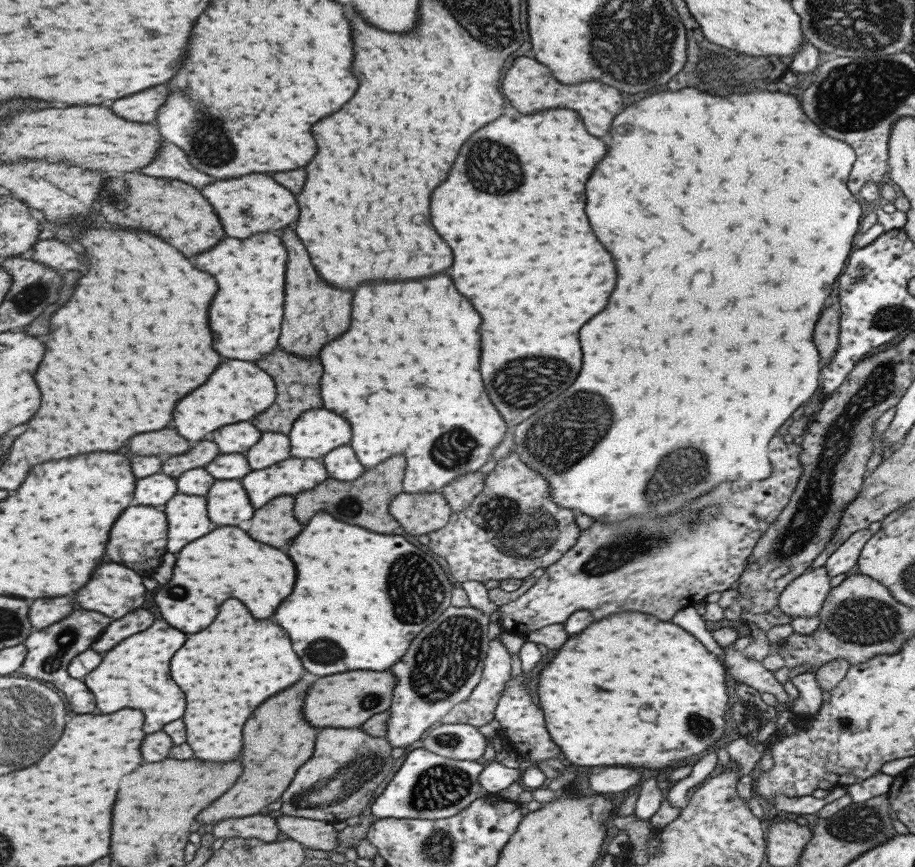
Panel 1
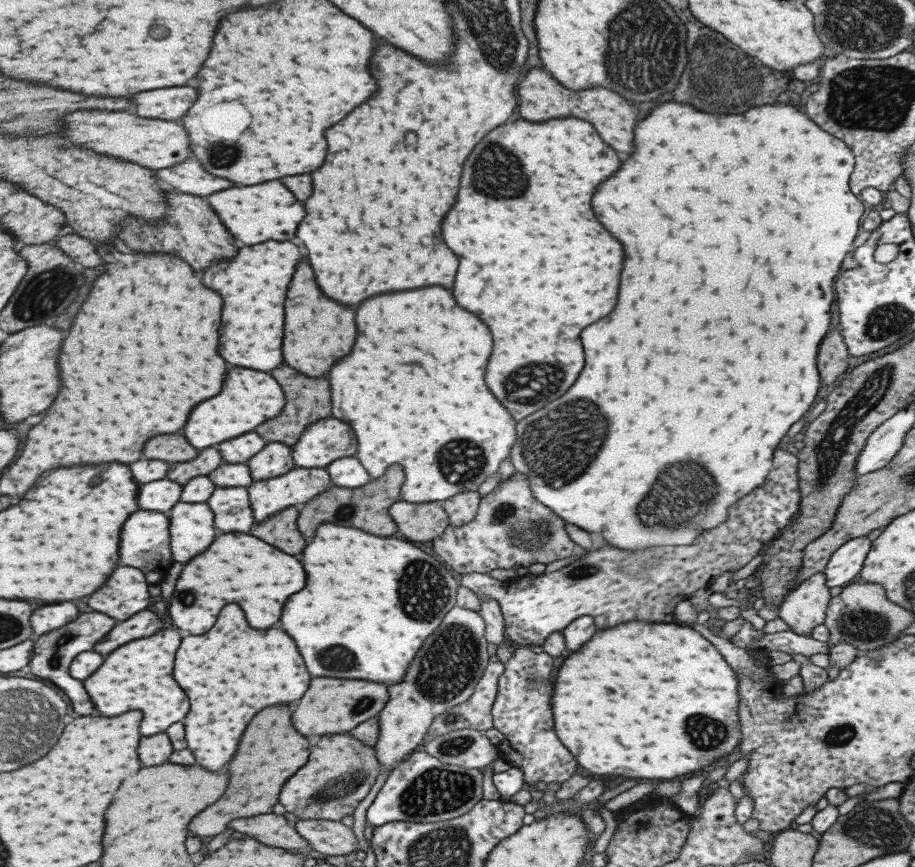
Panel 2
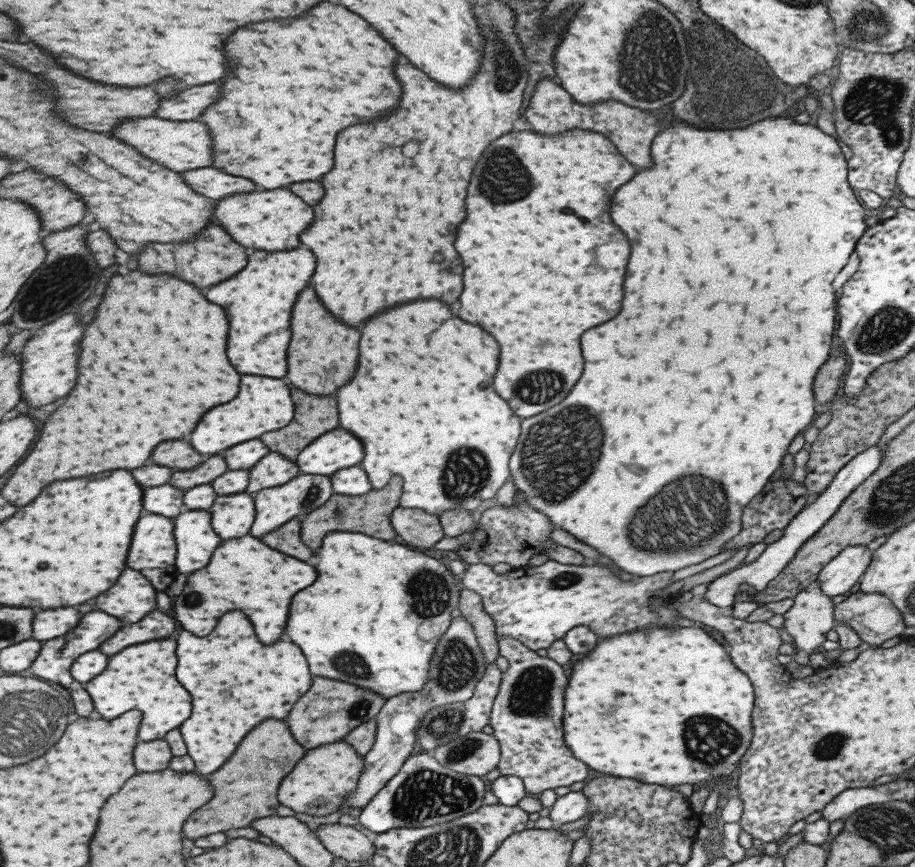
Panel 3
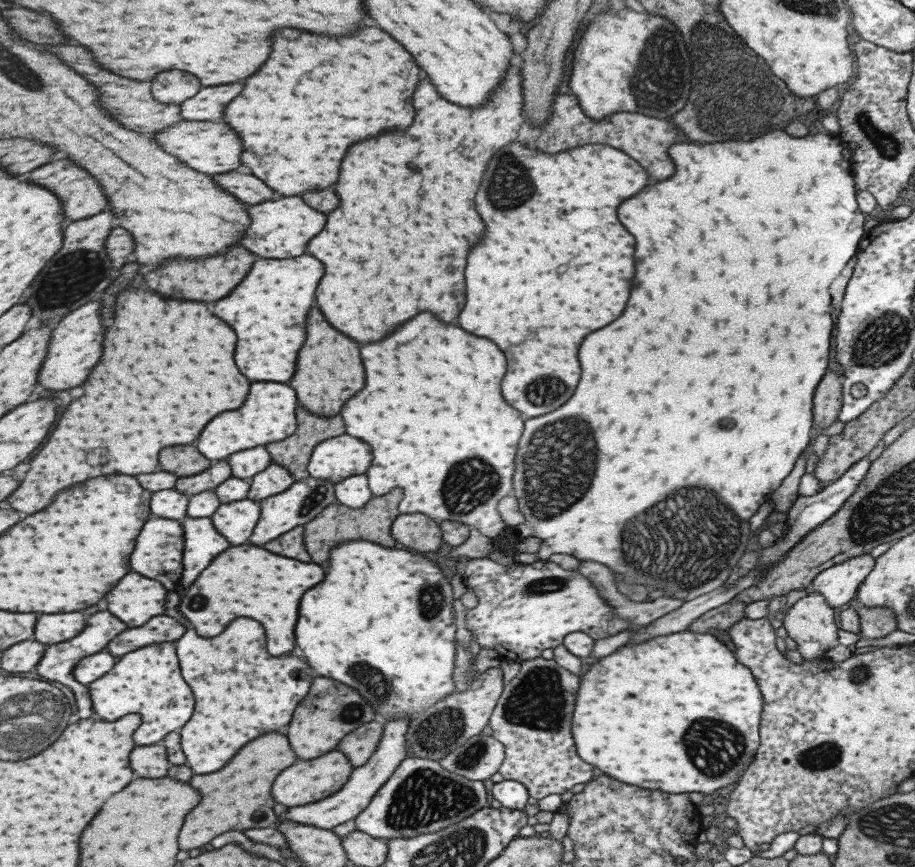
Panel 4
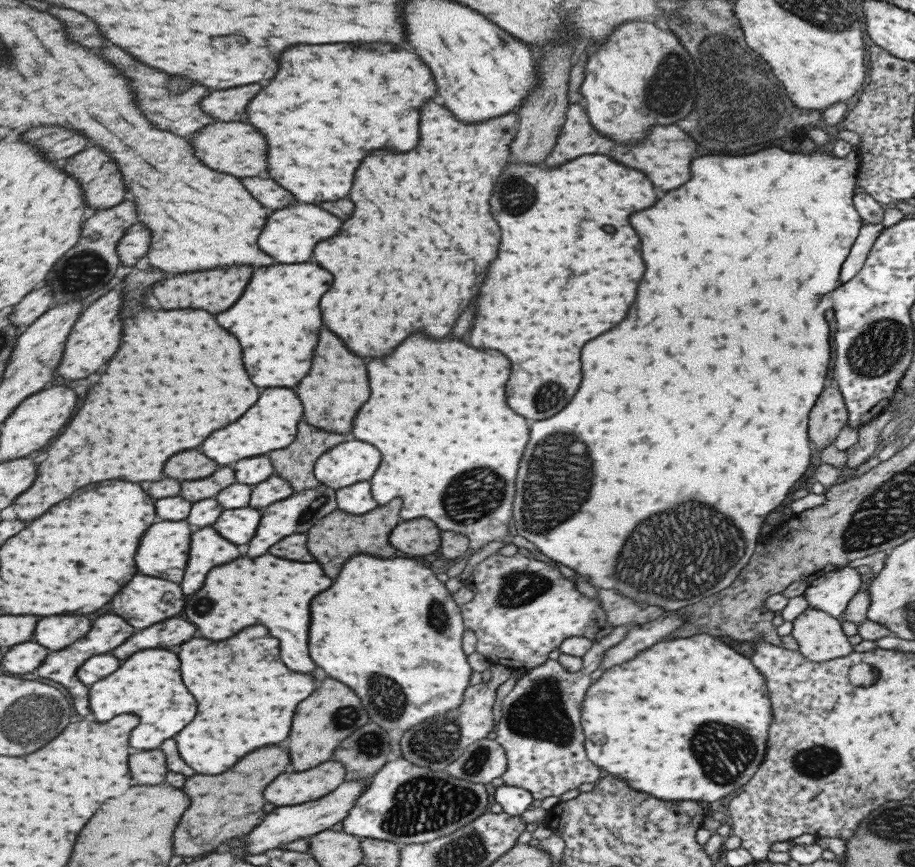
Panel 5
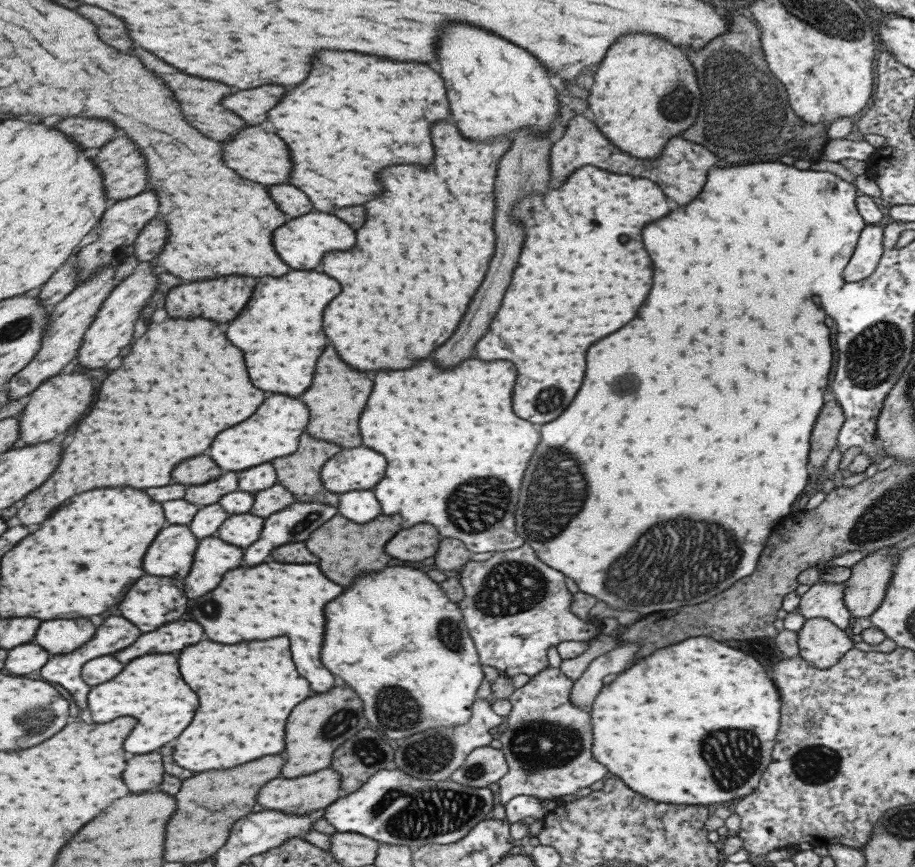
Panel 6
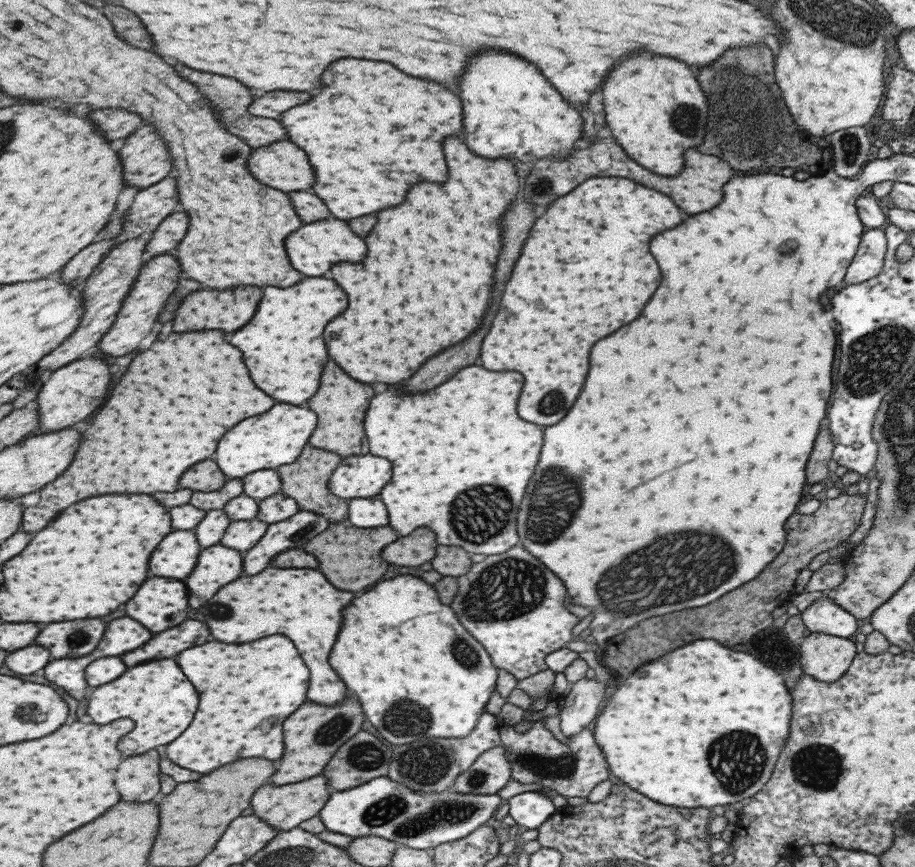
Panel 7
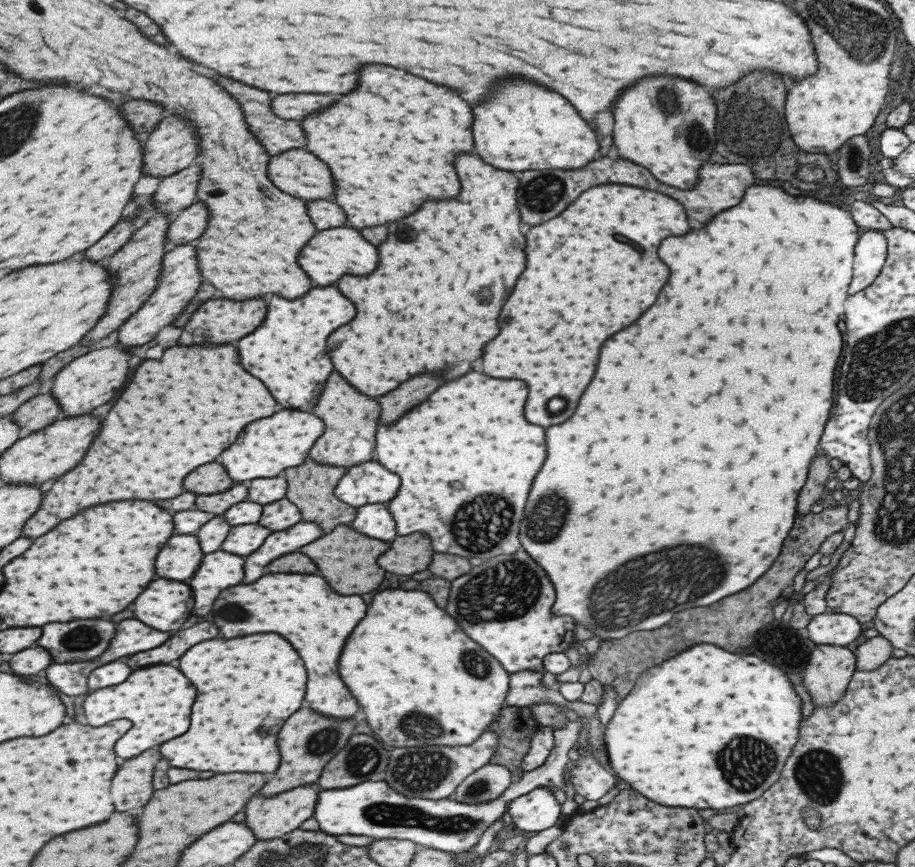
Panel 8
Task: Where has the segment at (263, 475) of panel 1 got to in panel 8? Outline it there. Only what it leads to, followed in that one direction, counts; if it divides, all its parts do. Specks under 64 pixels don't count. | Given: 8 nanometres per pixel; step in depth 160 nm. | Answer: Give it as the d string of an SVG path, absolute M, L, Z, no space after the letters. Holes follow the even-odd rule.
M297 522L291 528L270 531L264 538L263 544L257 548L257 552L251 552L251 556L245 556L243 564L243 582L249 584L257 580L263 574L263 566L267 566L271 560L289 554L315 538L322 535L322 530L314 522Z

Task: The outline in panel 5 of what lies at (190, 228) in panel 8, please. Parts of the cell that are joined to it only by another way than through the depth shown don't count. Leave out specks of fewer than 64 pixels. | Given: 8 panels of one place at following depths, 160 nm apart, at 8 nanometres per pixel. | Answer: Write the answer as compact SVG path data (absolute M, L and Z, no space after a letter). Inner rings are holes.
M135 222L116 244L116 253L122 266L134 266L142 256L146 256L151 233L140 222Z

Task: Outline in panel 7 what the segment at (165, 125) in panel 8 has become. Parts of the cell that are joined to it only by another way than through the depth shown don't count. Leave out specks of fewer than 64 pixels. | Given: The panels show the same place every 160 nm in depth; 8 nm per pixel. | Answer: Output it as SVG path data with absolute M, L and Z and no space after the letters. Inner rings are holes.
M145 124L129 133L123 139L123 146L116 152L119 154L119 162L123 166L123 183L125 183L125 187L135 187L138 190L143 190L160 182L163 178L169 177L171 168L173 168L164 142L152 126Z

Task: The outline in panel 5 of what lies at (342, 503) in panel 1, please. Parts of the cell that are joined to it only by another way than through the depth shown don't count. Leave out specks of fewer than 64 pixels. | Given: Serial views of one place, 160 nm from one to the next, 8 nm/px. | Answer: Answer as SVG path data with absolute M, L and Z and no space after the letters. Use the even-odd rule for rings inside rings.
M393 498L389 504L377 505L369 512L352 515L335 509L320 518L307 532L307 550L315 560L321 564L325 576L337 576L339 564L345 562L353 552L365 552L371 556L403 556L401 552L393 550L387 542L389 532L399 522L399 508L401 500ZM395 552L395 554L393 554Z

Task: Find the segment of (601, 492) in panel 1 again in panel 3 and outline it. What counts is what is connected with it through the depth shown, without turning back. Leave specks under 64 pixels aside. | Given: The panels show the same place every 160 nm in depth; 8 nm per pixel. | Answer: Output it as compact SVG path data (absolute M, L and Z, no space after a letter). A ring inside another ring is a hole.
M777 116L737 130L701 130L685 122L671 122L657 132L649 152L653 164L637 172L627 184L621 184L621 188L615 190L609 208L613 224L627 236L631 246L623 280L621 310L613 320L581 334L581 354L585 360L583 374L567 396L553 408L520 422L521 436L509 458L510 479L515 490L523 492L527 504L542 512L555 529L565 530L583 544L595 548L629 574L651 576L657 572L674 572L721 552L725 542L740 531L741 508L760 493L769 476L779 468L791 438L812 423L815 400L811 384L817 368L827 358L835 328L835 294L831 280L847 262L847 256L868 226L865 224L866 210L847 184L847 162L839 144L834 136L823 134L811 124L813 122L795 124L791 118Z

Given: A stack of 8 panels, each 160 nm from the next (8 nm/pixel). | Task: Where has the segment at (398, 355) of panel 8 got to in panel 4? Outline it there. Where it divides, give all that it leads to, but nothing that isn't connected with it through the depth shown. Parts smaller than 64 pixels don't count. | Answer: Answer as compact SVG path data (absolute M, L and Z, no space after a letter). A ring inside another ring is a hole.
M509 66L506 68L505 74L498 82L498 85L493 88L492 93L488 96L488 99L479 108L459 108L459 105L449 104L447 100L443 100L435 88L425 82L425 80L419 80L419 84L415 86L415 92L413 92L413 110L415 110L415 116L413 116L413 124L407 128L409 132L385 132L381 136L375 136L375 138L367 138L363 142L357 142L353 144L351 148L347 148L345 152L345 158L341 160L341 166L339 166L339 178L335 182L335 194L339 198L339 206L335 210L331 210L327 214L327 220L325 220L325 226L323 230L313 236L309 242L307 242L307 252L313 256L313 258L319 258L319 262L323 264L323 276L319 278L319 284L317 284L317 290L315 290L315 304L319 306L321 314L325 316L325 320L339 332L343 332L345 336L349 338L355 338L357 342L373 342L373 340L381 340L381 336L389 334L395 326L399 326L401 322L409 320L411 316L415 316L417 312L431 312L437 316L437 320L441 322L449 322L453 320L459 310L461 310L461 304L465 300L465 286L463 286L463 266L465 266L465 246L467 250L477 242L477 238L481 236L483 232L483 226L481 226L481 218L479 214L475 212L475 204L473 204L473 196L475 196L475 190L477 190L477 184L483 176L483 170L487 166L487 160L493 156L493 152L500 150L502 146L515 141L517 136L517 130L523 122L521 114L519 113L522 107L522 86L520 85L521 77L520 72L517 72L519 68L515 66Z

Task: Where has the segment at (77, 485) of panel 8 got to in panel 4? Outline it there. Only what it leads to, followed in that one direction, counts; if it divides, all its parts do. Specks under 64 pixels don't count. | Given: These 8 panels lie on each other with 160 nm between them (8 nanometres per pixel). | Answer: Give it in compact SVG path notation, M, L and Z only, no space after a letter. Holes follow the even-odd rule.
M129 288L117 292L113 320L115 322L105 330L105 338L101 340L101 358L81 386L83 394L63 410L59 416L59 428L55 430L53 424L45 444L27 460L29 470L9 496L11 508L31 514L37 508L45 508L61 488L93 476L151 474L159 470L157 452L161 448L191 444L207 420L223 410L241 406L249 382L233 364L235 334L223 320L209 314L203 302L165 300L155 292Z

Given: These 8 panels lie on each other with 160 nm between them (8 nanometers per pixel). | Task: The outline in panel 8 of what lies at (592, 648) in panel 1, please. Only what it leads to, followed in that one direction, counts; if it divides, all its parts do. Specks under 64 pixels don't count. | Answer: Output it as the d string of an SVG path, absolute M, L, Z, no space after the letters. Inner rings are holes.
M697 644L691 646L687 650L683 650L681 654L661 662L659 666L649 668L647 672L643 672L637 678L631 688L631 692L618 702L621 706L617 706L615 714L611 716L611 720L603 729L603 742L608 758L609 766L613 768L613 772L617 774L617 778L621 778L623 782L627 782L635 792L643 794L647 800L653 800L657 804L665 804L665 806L675 806L681 808L713 808L713 810L723 810L723 808L731 808L731 806L742 805L750 800L755 800L761 793L768 790L773 782L777 782L777 776L781 772L781 766L785 762L785 758L789 756L793 744L797 742L797 732L799 732L799 720L801 720L801 702L797 698L797 694L791 688L791 682L787 680L787 676L779 670L773 668L771 664L753 658L753 656L737 656L731 652L725 652L713 644Z

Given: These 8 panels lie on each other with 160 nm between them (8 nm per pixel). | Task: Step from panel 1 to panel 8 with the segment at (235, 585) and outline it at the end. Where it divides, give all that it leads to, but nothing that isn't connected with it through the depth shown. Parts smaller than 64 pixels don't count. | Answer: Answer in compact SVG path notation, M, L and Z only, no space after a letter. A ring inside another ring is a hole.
M265 574L253 584L221 590L205 620L213 622L223 638L275 632L289 640L307 670L303 700L323 716L349 720L357 712L357 704L339 680L337 658L347 634L361 616L365 616L365 602L359 596L339 596L315 574Z

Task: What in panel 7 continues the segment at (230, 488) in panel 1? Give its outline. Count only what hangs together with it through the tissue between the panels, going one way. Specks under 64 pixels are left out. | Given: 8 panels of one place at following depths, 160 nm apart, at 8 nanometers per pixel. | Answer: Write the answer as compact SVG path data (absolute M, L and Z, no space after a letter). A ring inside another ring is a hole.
M257 518L229 521L220 542L239 552L249 550L263 536L267 525Z

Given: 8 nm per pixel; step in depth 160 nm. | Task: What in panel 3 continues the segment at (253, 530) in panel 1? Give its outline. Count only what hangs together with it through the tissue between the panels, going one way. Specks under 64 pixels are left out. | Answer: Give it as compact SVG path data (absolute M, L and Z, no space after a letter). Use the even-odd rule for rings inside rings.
M299 517L290 518L289 522L281 524L281 528L277 528L275 532L269 532L267 536L261 536L259 540L277 552L285 552L287 556L293 556L305 562L311 556L311 550L299 542L299 526Z

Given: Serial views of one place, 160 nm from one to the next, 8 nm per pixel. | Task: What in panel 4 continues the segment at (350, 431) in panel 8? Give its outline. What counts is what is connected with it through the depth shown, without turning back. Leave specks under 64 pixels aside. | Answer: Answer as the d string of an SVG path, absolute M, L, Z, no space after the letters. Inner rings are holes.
M311 308L305 320L305 344L297 352L295 374L287 382L295 394L298 404L317 416L333 416L339 412L341 404L363 388L363 366L357 352L357 342L333 330L319 310ZM331 362L331 364L323 364Z

